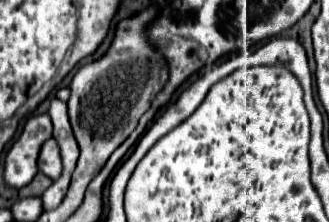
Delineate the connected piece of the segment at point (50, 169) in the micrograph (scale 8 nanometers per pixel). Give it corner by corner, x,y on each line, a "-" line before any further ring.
48,139
42,149
40,149
40,157
38,157
38,169
48,175
50,179
58,179
60,171
62,171
62,163
60,163
60,151
54,139

